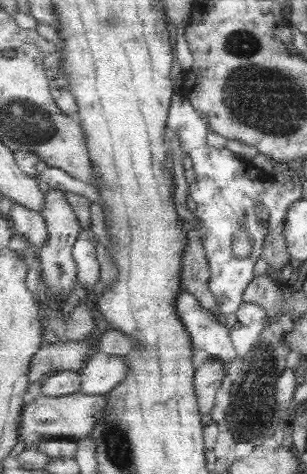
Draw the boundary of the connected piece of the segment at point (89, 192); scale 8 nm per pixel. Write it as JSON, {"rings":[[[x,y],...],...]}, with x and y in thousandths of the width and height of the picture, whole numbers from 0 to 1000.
{"rings":[[[156,352],[127,367],[124,376],[156,386],[166,399],[199,399],[221,407],[270,411],[270,416],[287,416],[296,424],[316,422],[339,432],[339,420],[309,388],[244,378],[228,365],[202,357]]]}

